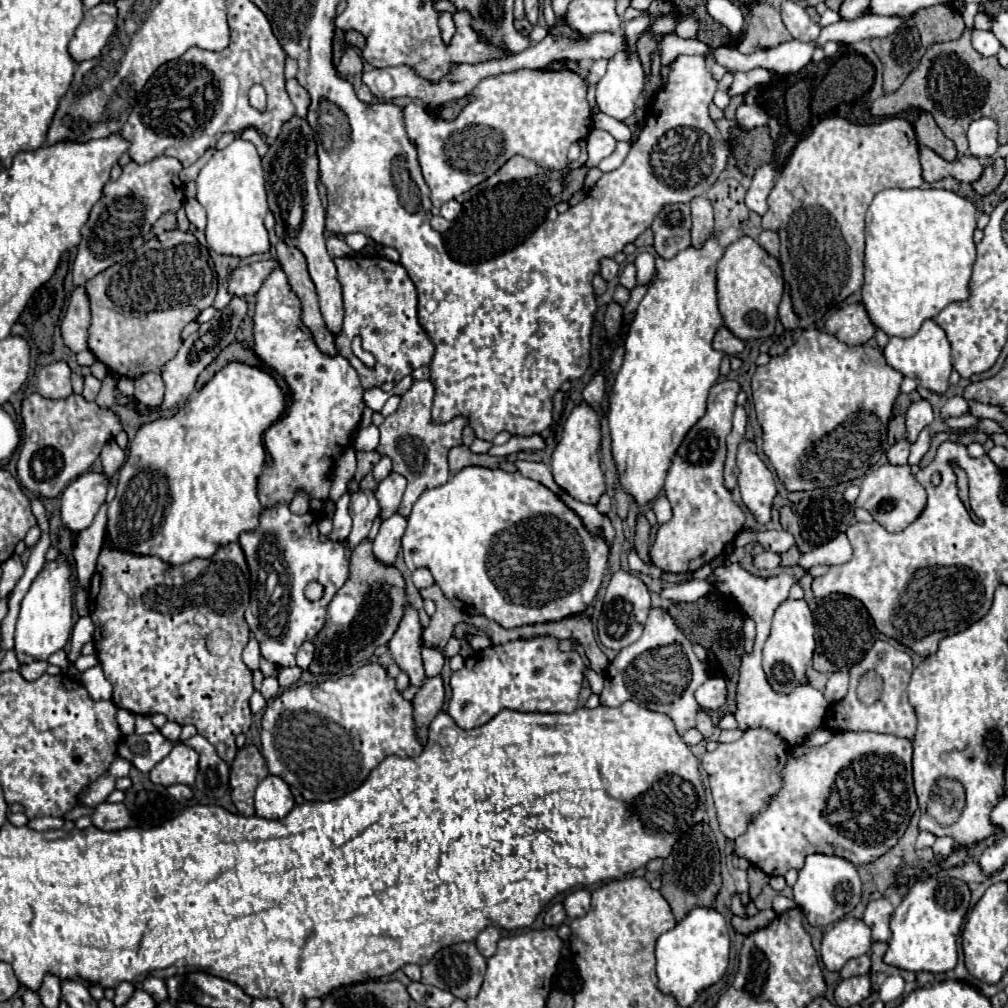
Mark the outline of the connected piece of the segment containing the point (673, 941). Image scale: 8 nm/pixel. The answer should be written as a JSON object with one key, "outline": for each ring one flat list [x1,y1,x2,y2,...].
{"outline":[[694,908,684,920,680,920,672,930,664,932,656,940,656,972,658,988,676,998,678,1006,690,1006,698,994,716,984,730,958,730,936,724,916,714,908]]}

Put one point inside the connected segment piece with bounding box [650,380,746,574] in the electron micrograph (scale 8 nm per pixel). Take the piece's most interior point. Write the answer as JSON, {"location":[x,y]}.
{"location":[706,519]}

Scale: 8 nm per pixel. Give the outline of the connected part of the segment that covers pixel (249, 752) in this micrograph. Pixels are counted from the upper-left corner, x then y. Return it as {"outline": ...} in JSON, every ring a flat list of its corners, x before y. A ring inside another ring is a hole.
{"outline":[[252,744,240,748,230,770,232,802,240,814,254,816,254,790,266,776,268,768,260,750]]}

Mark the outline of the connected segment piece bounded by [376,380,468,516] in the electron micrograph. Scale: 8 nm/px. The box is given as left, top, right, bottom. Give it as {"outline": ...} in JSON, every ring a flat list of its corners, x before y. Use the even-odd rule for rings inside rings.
{"outline":[[414,382,412,388,402,396,402,402,394,414,390,414,384,424,380,426,380,444,378,452,392,460,392,470,402,474,408,480,402,504,398,512,402,516,410,516,414,502,420,494,428,488,436,488,448,482,450,468,448,468,448,450,452,446,462,444,462,430,468,426,466,416,458,416,446,424,434,424,432,416,432,382]]}

